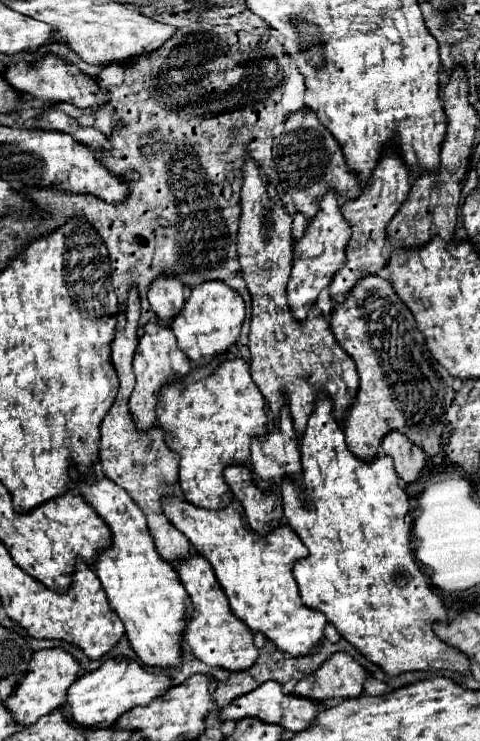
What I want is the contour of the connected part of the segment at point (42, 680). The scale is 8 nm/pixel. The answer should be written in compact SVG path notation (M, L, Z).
M62 647L36 651L32 655L30 671L22 679L22 683L16 687L16 691L12 693L12 697L6 699L6 707L12 711L14 719L20 725L32 725L42 715L46 715L46 713L62 707L66 703L68 687L78 679L78 673L80 673L80 663L68 651L64 651Z

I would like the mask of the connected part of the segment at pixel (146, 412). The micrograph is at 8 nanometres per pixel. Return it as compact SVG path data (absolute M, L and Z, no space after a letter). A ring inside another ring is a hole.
M148 321L144 325L144 333L138 339L138 347L134 353L134 375L136 375L136 387L130 395L130 413L138 425L138 429L150 429L156 423L154 407L156 407L156 395L160 387L168 381L172 375L188 375L192 369L190 359L184 355L184 351L178 349L176 337L172 335L170 327L158 325L154 321Z

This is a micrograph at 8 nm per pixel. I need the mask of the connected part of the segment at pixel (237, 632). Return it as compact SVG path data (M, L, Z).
M192 553L190 557L178 559L176 563L172 563L172 567L176 569L182 585L186 587L194 607L192 617L184 629L184 647L190 649L202 663L210 667L222 667L228 671L248 669L258 657L258 649L254 647L254 641L252 641L252 631L246 627L242 619L238 619L232 613L228 599L214 577L210 563L202 555Z

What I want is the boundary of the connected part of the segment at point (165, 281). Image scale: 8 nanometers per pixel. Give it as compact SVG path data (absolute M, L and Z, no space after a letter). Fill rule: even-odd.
M158 275L148 289L148 301L160 321L168 323L172 315L184 305L184 285L176 275Z

